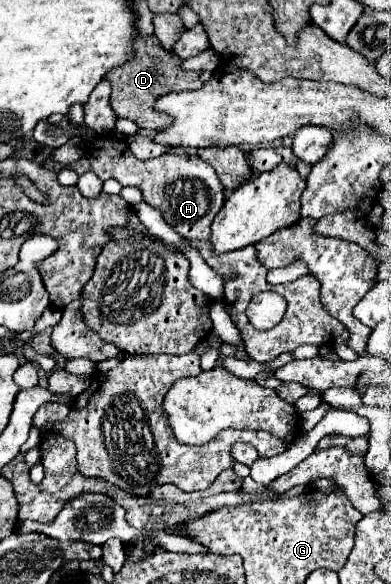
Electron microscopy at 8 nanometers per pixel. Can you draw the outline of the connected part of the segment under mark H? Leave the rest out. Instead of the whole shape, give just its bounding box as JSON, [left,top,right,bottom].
[68,134,224,240]

